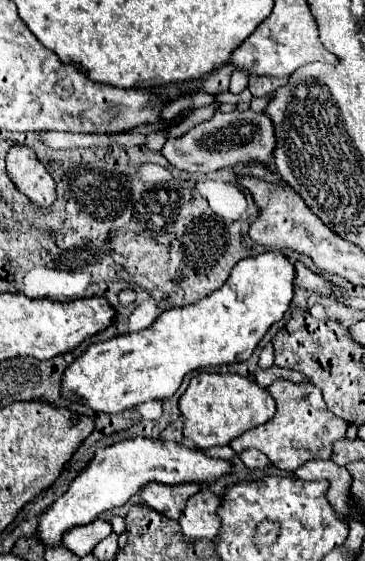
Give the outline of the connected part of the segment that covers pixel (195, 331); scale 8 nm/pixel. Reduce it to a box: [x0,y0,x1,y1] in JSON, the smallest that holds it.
[61,251,295,413]

